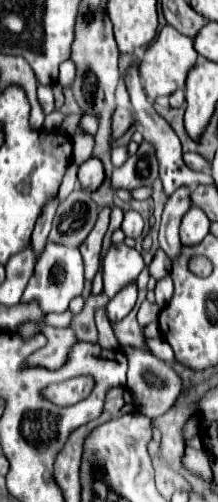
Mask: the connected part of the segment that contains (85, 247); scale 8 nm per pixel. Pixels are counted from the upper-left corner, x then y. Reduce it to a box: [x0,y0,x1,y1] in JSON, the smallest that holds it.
[80,207,110,281]

